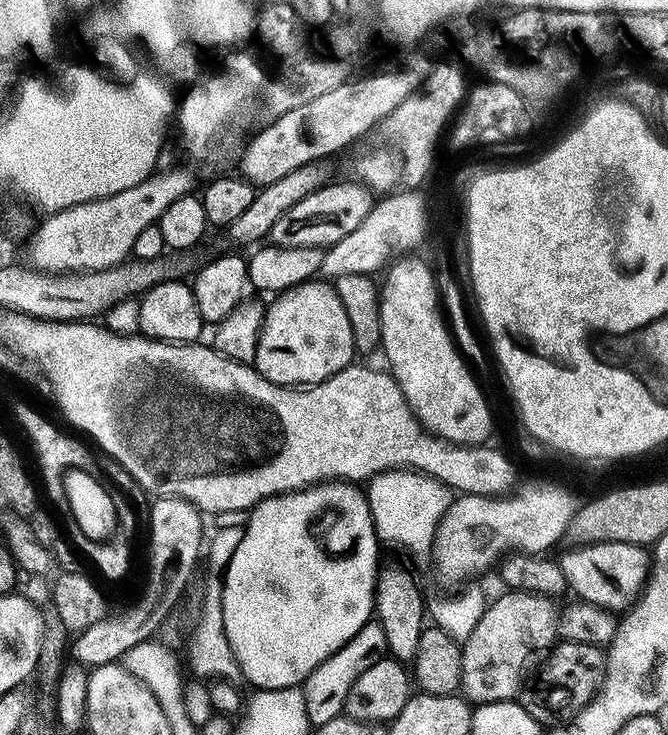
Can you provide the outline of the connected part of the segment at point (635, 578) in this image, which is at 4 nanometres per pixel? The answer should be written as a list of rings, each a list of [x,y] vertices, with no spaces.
[[[602,541],[600,543],[595,544],[581,544],[579,546],[569,547],[566,551],[558,556],[558,563],[560,569],[562,570],[562,574],[566,574],[566,582],[568,583],[568,588],[571,591],[576,591],[575,594],[579,599],[586,601],[588,604],[593,604],[594,606],[602,606],[603,608],[608,609],[609,612],[614,612],[617,614],[623,613],[625,610],[632,607],[633,604],[636,603],[636,599],[640,597],[641,590],[644,589],[644,584],[648,580],[648,570],[650,567],[650,556],[647,551],[641,545],[638,544],[627,544],[624,541]]]

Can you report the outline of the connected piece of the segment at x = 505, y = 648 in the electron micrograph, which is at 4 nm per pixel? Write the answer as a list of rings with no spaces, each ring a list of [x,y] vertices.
[[[511,590],[503,594],[505,596],[487,605],[478,626],[462,644],[460,692],[465,700],[476,706],[516,700],[525,679],[524,667],[528,659],[535,652],[551,649],[558,640],[558,608],[551,604],[553,601],[549,597]]]

